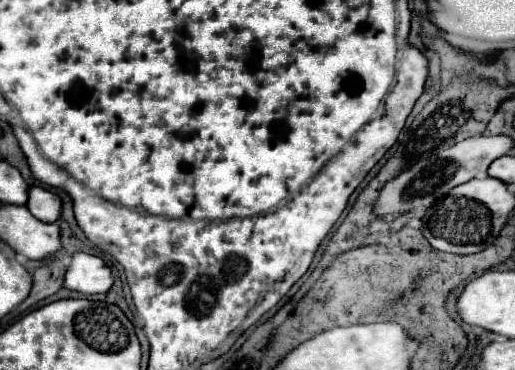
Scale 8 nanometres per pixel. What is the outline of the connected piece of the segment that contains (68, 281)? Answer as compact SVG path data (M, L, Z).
M75 253L65 273L65 287L85 295L107 293L113 285L111 269L101 257L89 253Z

